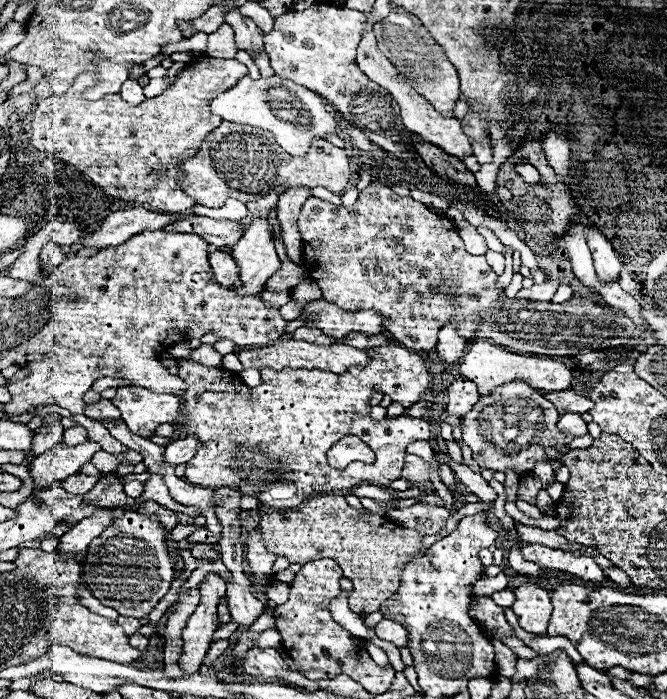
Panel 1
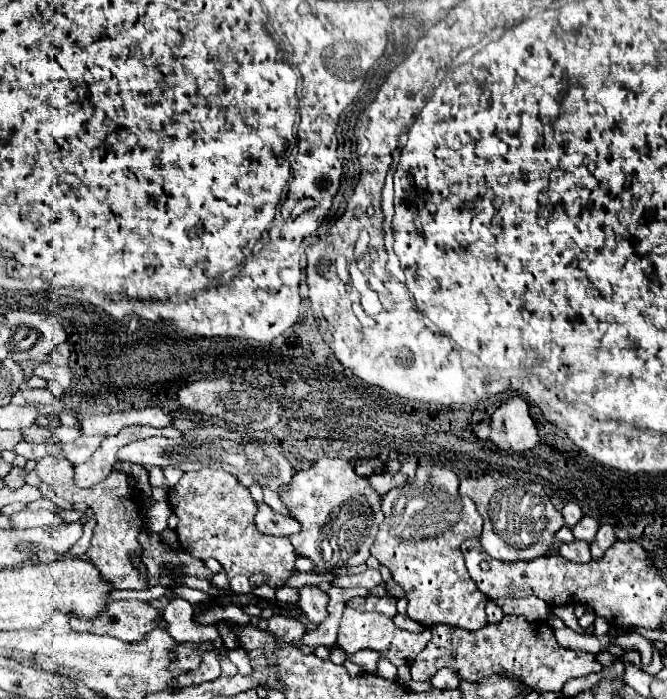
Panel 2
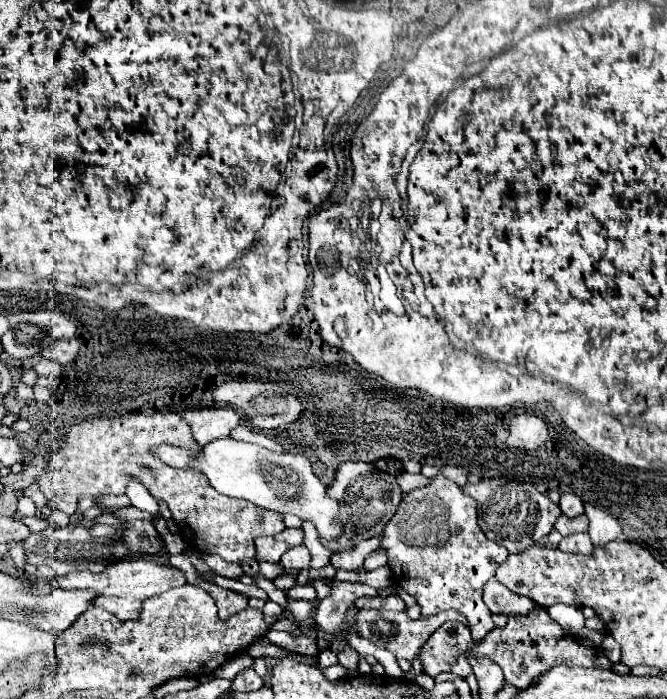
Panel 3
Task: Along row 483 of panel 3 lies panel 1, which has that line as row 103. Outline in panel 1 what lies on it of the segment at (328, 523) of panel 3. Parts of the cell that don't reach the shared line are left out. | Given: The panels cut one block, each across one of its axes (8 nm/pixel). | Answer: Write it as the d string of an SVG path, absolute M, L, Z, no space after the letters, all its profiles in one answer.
M244 76L232 90L218 94L210 102L210 110L212 114L224 120L270 130L276 136L276 142L288 154L298 158L308 152L308 142L312 138L322 138L326 134L340 132L340 122L332 112L326 110L326 106L316 98L312 90L306 90L304 86L298 86L292 80L278 78L278 76L260 78L260 80L252 80L250 76Z

